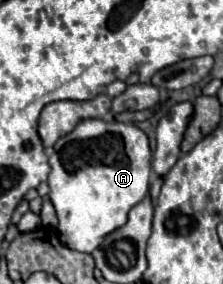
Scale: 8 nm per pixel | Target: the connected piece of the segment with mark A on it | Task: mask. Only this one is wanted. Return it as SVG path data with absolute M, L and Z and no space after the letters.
M84 119L72 133L60 137L50 155L50 175L48 175L48 185L50 185L50 201L58 213L58 231L60 231L60 241L68 245L70 249L82 251L82 253L92 253L106 235L110 235L114 229L122 227L128 219L128 211L140 203L148 195L148 183L150 183L150 147L148 147L148 137L142 129L138 129L132 123L108 123L102 119Z

